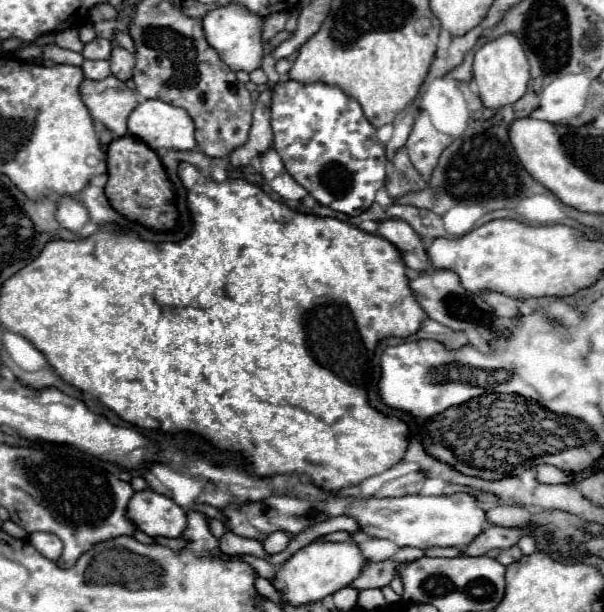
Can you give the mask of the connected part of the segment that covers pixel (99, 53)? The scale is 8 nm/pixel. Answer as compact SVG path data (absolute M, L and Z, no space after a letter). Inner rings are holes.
M102 37L94 39L92 43L86 43L82 51L84 59L108 59L110 53L112 53L112 45L108 39L102 39Z

